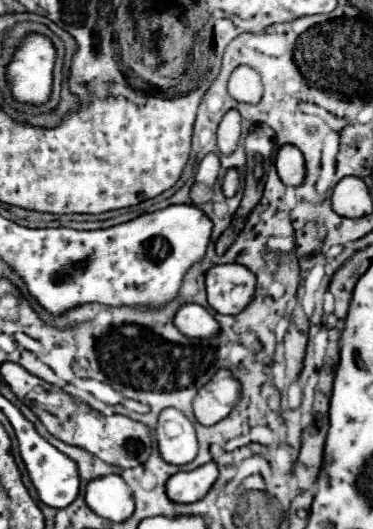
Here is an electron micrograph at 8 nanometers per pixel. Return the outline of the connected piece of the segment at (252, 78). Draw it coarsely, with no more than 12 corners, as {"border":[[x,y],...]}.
{"border":[[238,66],[228,92],[238,102],[256,104],[262,82],[250,66]]}

